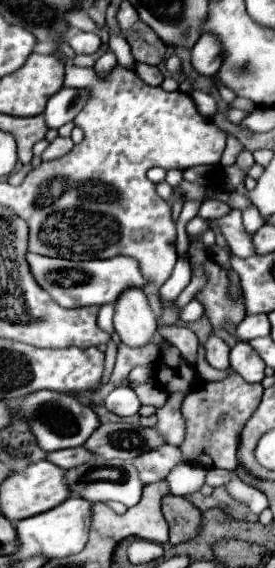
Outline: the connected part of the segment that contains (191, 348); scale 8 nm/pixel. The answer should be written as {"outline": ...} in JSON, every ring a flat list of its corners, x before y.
{"outline":[[166,326,166,328,158,328,158,334,166,340,170,340,180,354,196,368,196,354,198,354,198,340,194,336,192,330,188,328,178,328,178,326]]}

